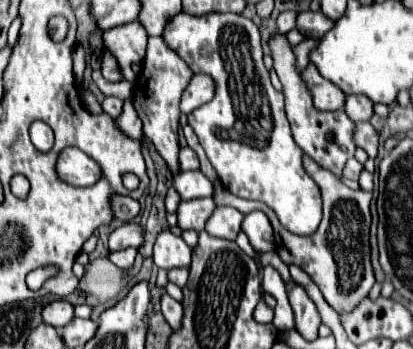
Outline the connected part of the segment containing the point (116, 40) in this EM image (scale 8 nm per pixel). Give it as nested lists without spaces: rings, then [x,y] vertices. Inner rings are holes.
[[[138,22],[122,24],[102,32],[102,46],[108,50],[120,66],[121,73],[126,81],[134,84],[138,75],[132,70],[134,62],[142,62],[146,54],[146,40],[148,34]]]

